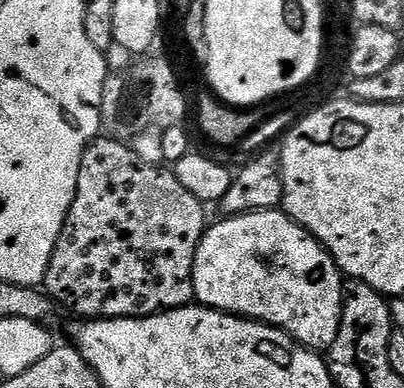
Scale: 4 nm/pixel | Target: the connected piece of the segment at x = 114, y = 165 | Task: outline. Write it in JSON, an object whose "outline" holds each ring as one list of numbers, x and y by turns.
{"outline":[[100,136,87,145,81,156,75,199,69,208,69,216,61,228,61,236,57,236,57,244,53,248,53,256,49,260,49,268,43,277,42,289,52,302,58,304,62,309,64,306,65,309,80,314,78,316,80,319,90,320,93,318,148,318,151,314,176,310,177,307,186,306,192,301,191,273,195,263,195,253,209,219,203,215,204,203,199,202,197,196,193,196,193,192,185,189,181,180,177,180,177,176,170,169,163,169,167,168,162,165,145,164,136,156,134,149,126,141,114,136]]}

